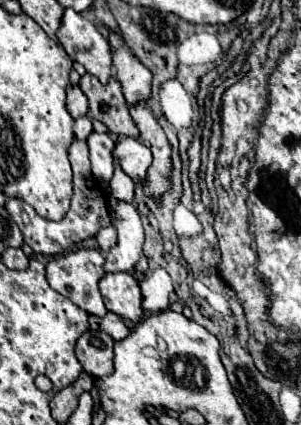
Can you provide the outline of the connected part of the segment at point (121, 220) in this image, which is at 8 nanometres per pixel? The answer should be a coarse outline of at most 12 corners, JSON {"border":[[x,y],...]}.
{"border":[[116,205],[118,243],[106,273],[130,271],[142,257],[144,229],[134,205]]}

